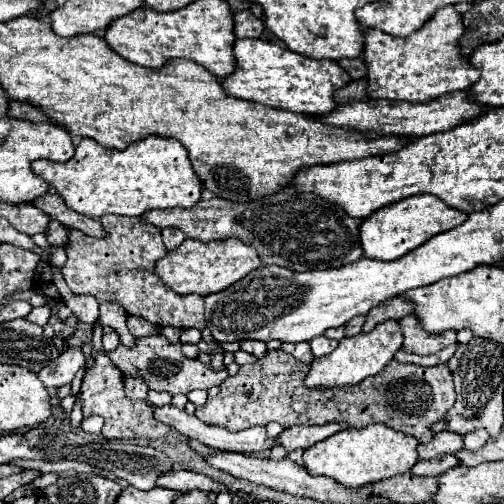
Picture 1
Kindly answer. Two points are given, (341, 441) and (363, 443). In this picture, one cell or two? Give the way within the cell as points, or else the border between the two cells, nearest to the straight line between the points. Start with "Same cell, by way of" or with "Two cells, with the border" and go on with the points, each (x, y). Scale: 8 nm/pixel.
Same cell, by way of (352, 444)

